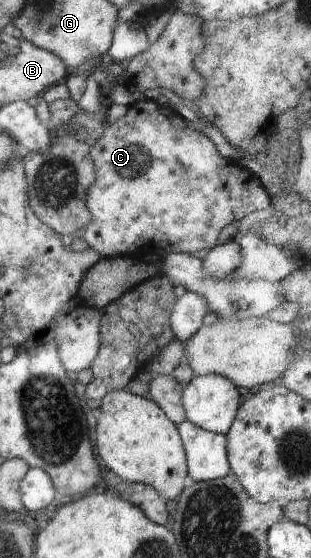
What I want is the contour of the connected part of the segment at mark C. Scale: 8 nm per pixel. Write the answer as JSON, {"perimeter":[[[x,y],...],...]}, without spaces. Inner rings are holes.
{"perimeter":[[[153,100],[134,102],[128,111],[107,125],[104,134],[90,150],[96,179],[88,189],[86,204],[94,218],[85,228],[85,242],[101,257],[148,258],[159,253],[201,252],[203,248],[216,246],[219,232],[225,224],[241,220],[255,210],[263,210],[269,204],[257,177],[246,168],[225,160],[205,133],[189,128],[189,122],[171,106],[159,105]]]}

